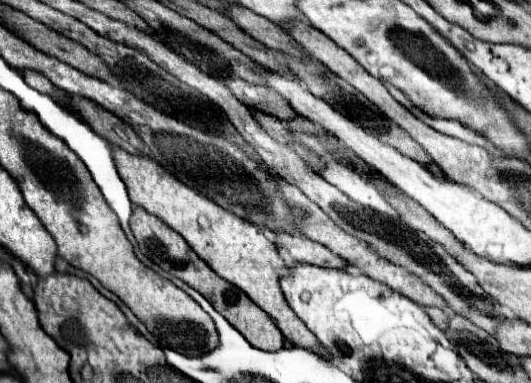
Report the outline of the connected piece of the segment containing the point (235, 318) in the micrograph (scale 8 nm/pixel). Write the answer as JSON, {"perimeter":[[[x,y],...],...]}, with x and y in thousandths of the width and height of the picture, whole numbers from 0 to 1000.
{"perimeter":[[[254,540],[250,561],[247,561],[247,603],[262,634],[262,650],[269,655],[269,666],[277,666],[288,687],[296,687],[307,708],[322,713],[326,723],[345,728],[352,744],[360,744],[363,755],[371,755],[379,770],[386,770],[397,796],[435,843],[446,854],[446,864],[458,869],[458,880],[484,911],[495,916],[522,916],[533,906],[533,869],[522,854],[522,843],[492,807],[484,802],[450,749],[439,749],[435,739],[427,739],[424,728],[416,728],[352,634],[348,624],[341,624],[341,614],[333,614],[333,603],[318,598],[318,587],[311,587],[303,572],[296,572],[292,561],[277,556],[269,540]]]}

